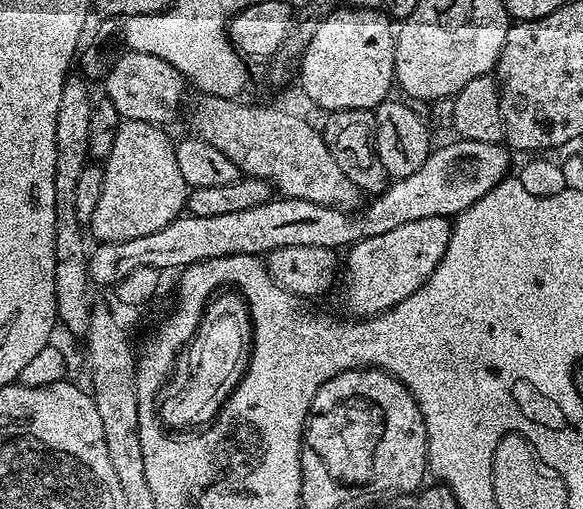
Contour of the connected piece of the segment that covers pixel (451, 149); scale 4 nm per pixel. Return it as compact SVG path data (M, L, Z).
M452 141L438 150L437 147L430 149L419 172L390 181L386 190L376 195L370 206L362 205L359 212L311 204L311 200L273 196L268 202L247 208L244 212L230 212L227 216L189 214L169 222L167 228L159 228L159 232L135 236L135 240L94 245L89 256L90 283L94 287L115 288L123 276L131 276L131 272L140 266L177 272L208 258L226 258L236 254L265 256L270 250L287 248L291 244L315 244L315 248L340 251L363 238L383 236L383 232L391 232L391 228L399 228L399 224L411 224L411 220L431 216L452 219L487 196L487 192L504 182L510 173L510 151L502 143Z

